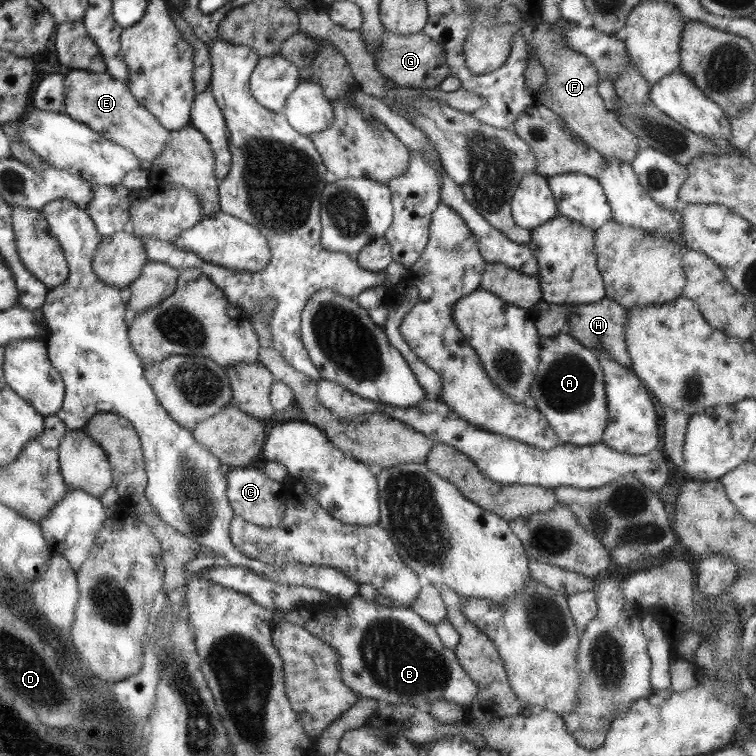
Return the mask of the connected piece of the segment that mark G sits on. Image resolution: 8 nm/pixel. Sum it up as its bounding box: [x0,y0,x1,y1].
[367,30,451,89]

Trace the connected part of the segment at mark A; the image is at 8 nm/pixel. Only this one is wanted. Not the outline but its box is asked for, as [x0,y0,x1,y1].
[531,331,609,446]

